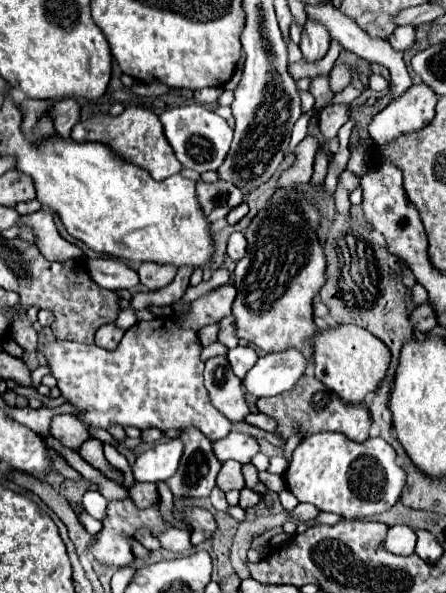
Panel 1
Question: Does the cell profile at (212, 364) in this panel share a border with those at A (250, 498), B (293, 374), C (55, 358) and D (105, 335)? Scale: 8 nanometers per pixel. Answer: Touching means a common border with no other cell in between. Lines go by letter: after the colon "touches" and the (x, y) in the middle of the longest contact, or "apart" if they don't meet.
A: apart
B: touches (242, 387)
C: touches (209, 397)
D: apart

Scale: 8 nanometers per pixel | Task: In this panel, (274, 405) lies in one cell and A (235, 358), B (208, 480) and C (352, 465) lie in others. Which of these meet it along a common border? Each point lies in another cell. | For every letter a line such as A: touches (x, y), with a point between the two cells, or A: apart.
A: apart
B: apart
C: touches (340, 433)

